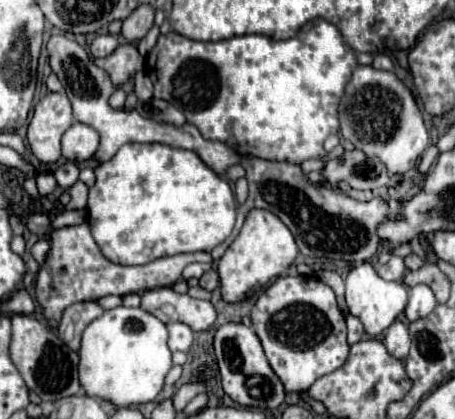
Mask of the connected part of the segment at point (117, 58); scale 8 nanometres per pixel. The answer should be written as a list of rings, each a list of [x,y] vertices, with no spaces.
[[[123,42],[117,46],[117,50],[113,54],[95,60],[95,64],[111,76],[115,86],[119,86],[119,84],[127,82],[129,76],[133,76],[137,70],[143,68],[143,56],[137,52],[135,44]]]

